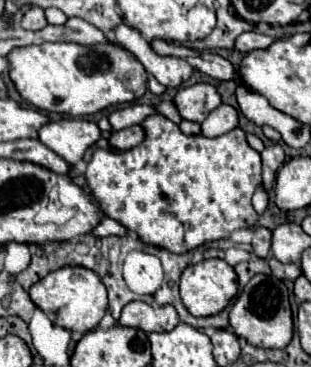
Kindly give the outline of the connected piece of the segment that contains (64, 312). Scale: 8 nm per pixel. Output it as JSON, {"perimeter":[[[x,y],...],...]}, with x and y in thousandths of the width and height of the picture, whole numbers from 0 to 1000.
{"perimeter":[[[199,728],[154,744],[96,787],[96,809],[154,858],[154,869],[167,869],[167,880],[251,907],[302,896],[347,842],[341,782],[328,777],[322,755],[277,728]]]}

